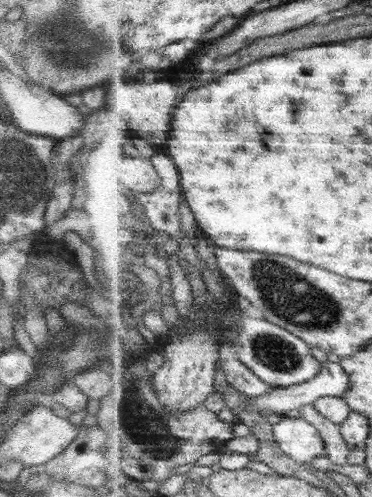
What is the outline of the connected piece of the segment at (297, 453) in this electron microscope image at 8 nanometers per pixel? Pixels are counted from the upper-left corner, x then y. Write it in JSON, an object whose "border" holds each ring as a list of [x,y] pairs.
{"border":[[[282,416],[280,421],[274,424],[273,432],[281,451],[300,464],[309,465],[311,460],[319,456],[327,457],[327,444],[325,444],[324,437],[320,435],[319,429],[301,416],[298,418]]]}

